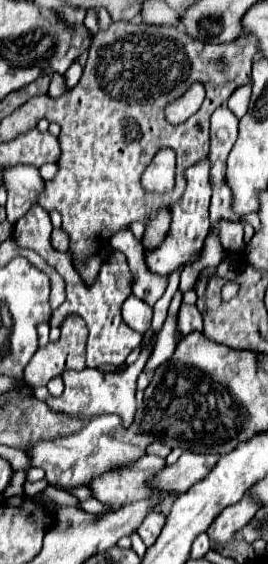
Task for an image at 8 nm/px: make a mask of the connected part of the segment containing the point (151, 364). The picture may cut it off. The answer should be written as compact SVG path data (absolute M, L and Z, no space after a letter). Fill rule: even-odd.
M177 290L177 294L171 300L167 322L165 322L163 330L157 334L157 342L155 342L153 354L151 354L151 358L147 360L147 364L143 368L145 372L155 372L159 368L159 364L167 362L173 356L173 352L175 352L175 324L177 324L177 310L181 306L181 298L183 298L183 294Z

